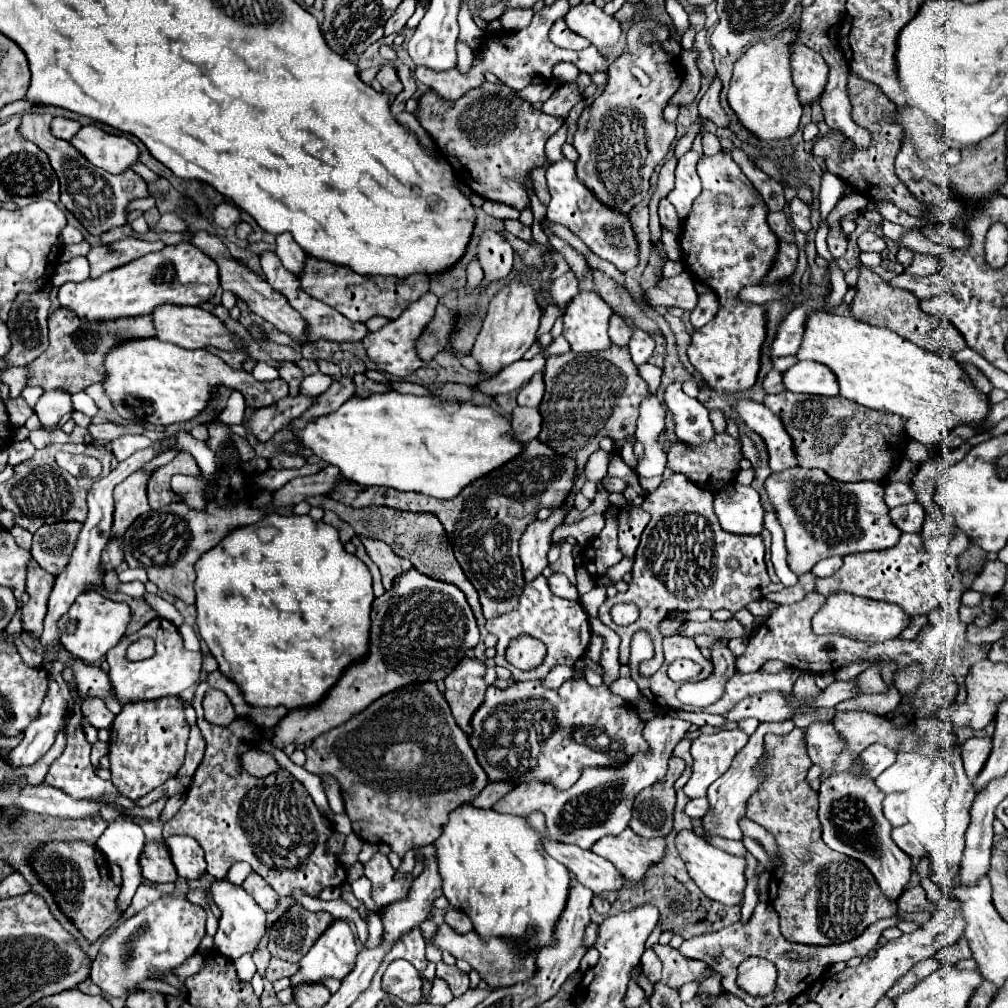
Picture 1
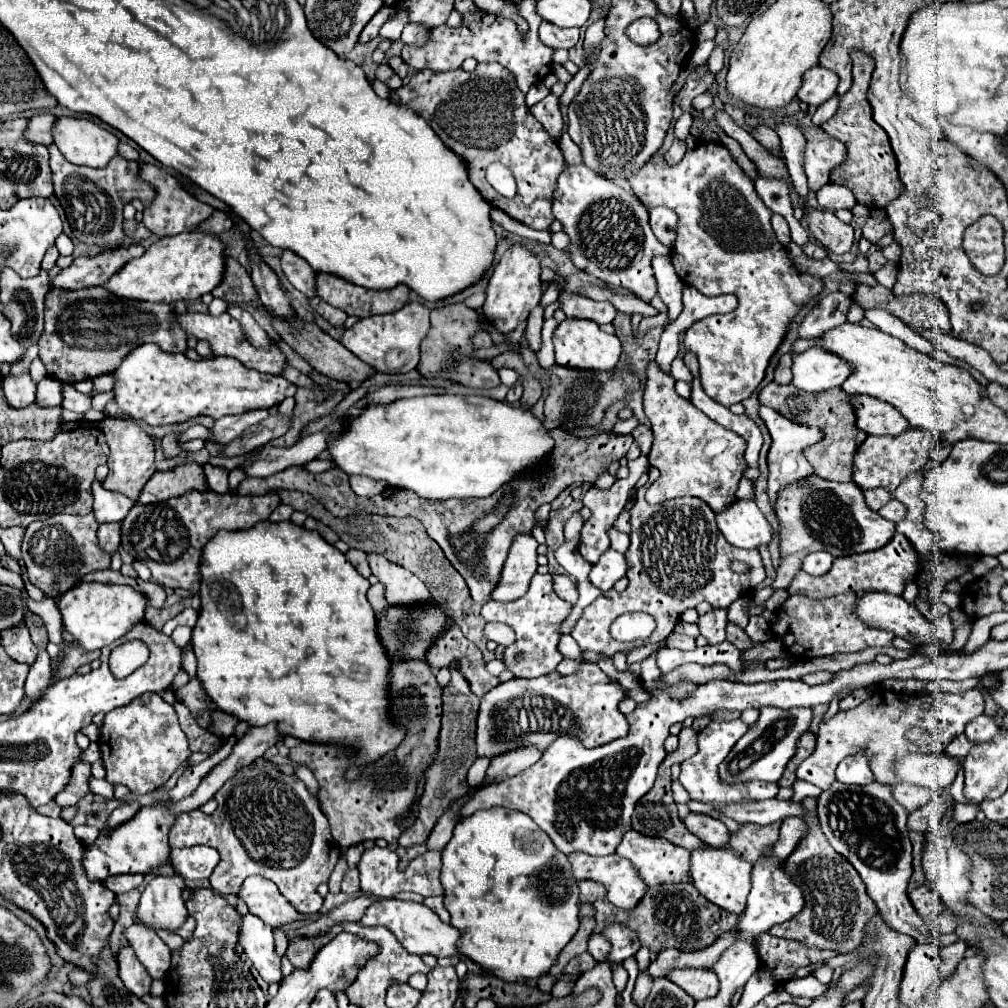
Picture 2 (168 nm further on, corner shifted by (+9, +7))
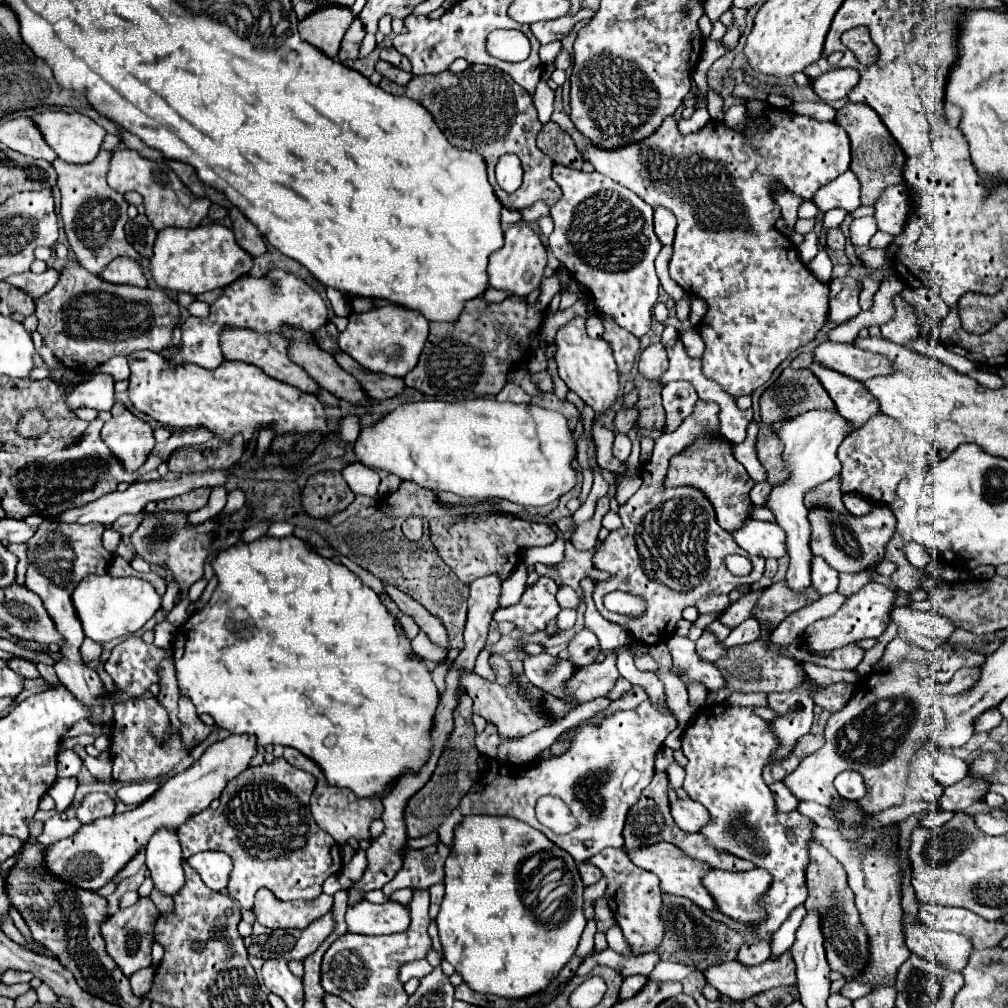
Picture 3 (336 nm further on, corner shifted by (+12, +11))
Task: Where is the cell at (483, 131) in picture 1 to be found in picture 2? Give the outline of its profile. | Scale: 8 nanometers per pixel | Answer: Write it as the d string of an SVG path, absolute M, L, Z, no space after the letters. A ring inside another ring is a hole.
M479 64L475 72L465 72L461 68L447 72L447 74L435 74L435 72L421 70L413 74L405 86L391 92L391 100L415 110L421 118L425 118L425 122L435 130L435 134L443 140L443 144L463 158L471 184L481 192L481 196L491 206L501 208L511 218L535 230L551 232L549 228L551 228L551 222L555 220L551 212L551 192L555 186L555 176L559 176L559 172L565 168L565 160L557 144L553 144L549 134L543 130L543 126L535 120L533 114L529 114L527 104L523 104L523 92L517 88L515 78L501 64ZM491 162L501 162L513 172L515 182L517 182L517 196L513 200L503 198L487 182L485 170Z

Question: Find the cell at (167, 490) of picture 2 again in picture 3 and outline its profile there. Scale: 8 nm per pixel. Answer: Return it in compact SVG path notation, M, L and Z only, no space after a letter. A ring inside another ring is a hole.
M198 488L198 490L192 490L192 492L184 494L184 496L176 496L172 500L152 502L144 510L146 512L154 512L154 514L160 514L160 512L182 512L182 514L190 514L194 510L204 508L208 504L208 498L210 498L210 490L208 488Z

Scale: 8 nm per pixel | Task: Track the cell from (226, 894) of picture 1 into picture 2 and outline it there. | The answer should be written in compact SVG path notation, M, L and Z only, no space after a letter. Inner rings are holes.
M251 912L243 914L239 920L239 944L243 946L247 958L253 962L257 972L267 982L281 982L281 958L275 954L273 944L273 928L265 926L259 916Z

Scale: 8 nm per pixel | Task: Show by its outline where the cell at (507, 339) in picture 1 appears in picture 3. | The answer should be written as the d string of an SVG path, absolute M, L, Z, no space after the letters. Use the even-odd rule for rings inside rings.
M518 222L510 226L504 232L504 238L506 244L490 256L490 264L488 264L490 286L496 290L508 290L516 296L528 296L542 282L542 274L546 268L546 248L540 242L540 236L526 222Z

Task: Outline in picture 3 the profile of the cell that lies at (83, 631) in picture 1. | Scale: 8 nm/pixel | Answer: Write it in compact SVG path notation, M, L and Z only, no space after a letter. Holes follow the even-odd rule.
M90 574L80 580L72 592L72 602L82 620L84 634L96 642L110 642L138 632L160 608L162 598L154 586L142 578L114 578L110 574Z

